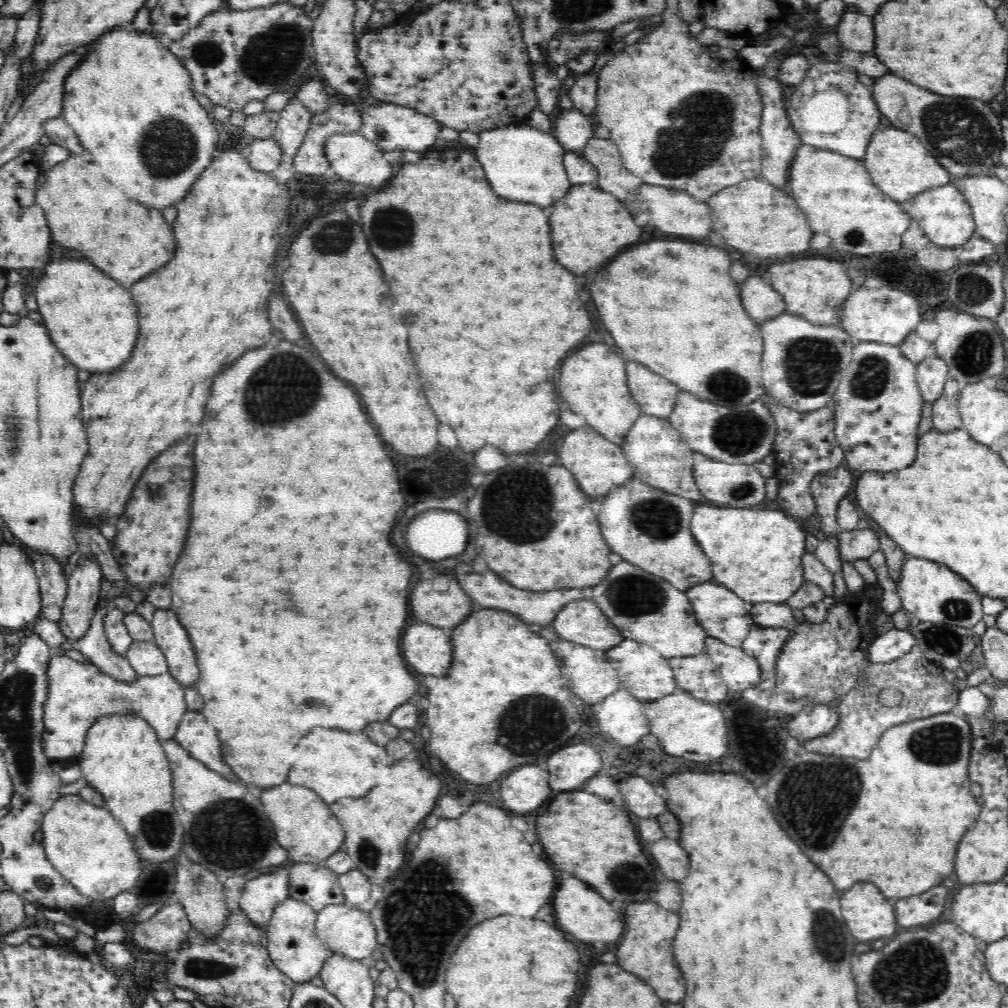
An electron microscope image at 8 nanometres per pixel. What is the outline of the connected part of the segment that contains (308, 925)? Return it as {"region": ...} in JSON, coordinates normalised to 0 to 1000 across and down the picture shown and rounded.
{"region":[[[286,890],[273,899],[264,921],[267,949],[286,970],[296,976],[316,968],[321,953],[332,945],[315,932],[312,915],[313,903],[307,897]]]}

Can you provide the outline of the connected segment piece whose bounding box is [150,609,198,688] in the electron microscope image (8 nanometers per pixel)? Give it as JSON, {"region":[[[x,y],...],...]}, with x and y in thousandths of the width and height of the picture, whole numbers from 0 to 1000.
{"region":[[[156,604],[153,615],[149,617],[154,632],[154,638],[163,649],[169,670],[171,670],[182,683],[193,679],[196,659],[192,659],[192,645],[187,635],[185,625],[175,612],[172,605]]]}

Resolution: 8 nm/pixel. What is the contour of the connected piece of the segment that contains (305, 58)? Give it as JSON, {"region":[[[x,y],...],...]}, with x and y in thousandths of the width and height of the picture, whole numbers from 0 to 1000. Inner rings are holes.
{"region":[[[280,1],[264,8],[246,11],[228,11],[224,8],[220,8],[205,14],[194,28],[188,29],[179,40],[171,41],[167,49],[180,60],[183,67],[189,73],[189,84],[192,91],[201,93],[208,97],[213,104],[226,107],[229,111],[240,110],[248,99],[255,99],[261,102],[262,98],[266,97],[268,93],[272,93],[272,91],[290,91],[290,93],[292,93],[292,91],[296,89],[298,83],[302,83],[304,79],[307,79],[306,69],[308,69],[308,65],[313,62],[312,50],[310,50],[310,39],[308,36],[308,20],[310,20],[310,18],[308,18],[306,13],[302,12],[300,7],[288,5],[286,1]]]}

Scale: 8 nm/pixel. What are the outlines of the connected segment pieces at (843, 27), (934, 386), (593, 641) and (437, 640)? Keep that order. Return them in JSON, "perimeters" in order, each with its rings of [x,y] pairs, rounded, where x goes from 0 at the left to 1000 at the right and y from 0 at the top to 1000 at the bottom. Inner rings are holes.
{"perimeters":[[[[839,5],[835,20],[829,26],[829,36],[833,39],[834,46],[837,49],[849,52],[863,52],[863,20],[859,16],[845,10],[845,6]]],[[[925,350],[908,364],[909,378],[916,397],[927,399],[935,391],[936,379],[941,373],[938,359]]],[[[589,596],[563,597],[547,619],[557,634],[601,647],[619,634]]],[[[413,619],[405,621],[399,631],[399,645],[403,657],[417,669],[438,671],[446,663],[448,641],[441,624]]]]}

